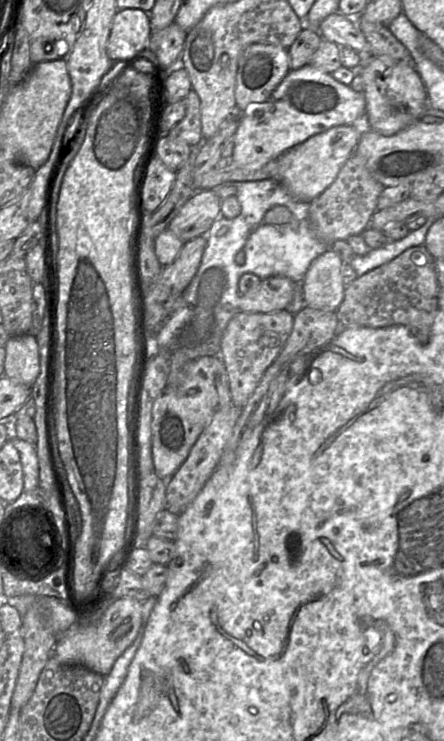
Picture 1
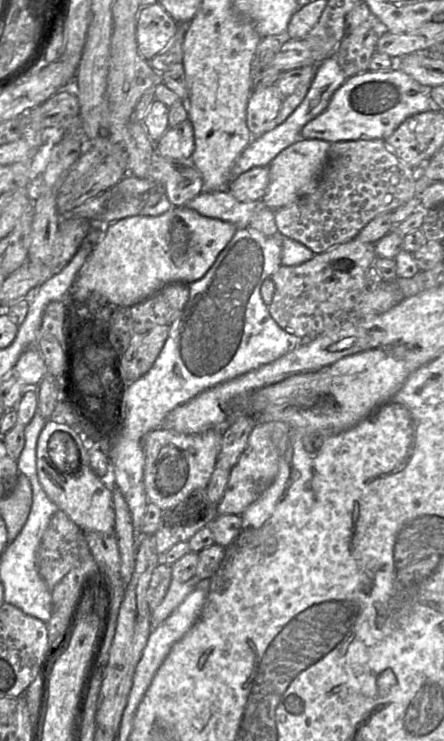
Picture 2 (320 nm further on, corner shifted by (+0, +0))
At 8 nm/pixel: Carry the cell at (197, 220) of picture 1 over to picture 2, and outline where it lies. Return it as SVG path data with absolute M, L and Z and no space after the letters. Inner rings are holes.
M268 166L255 167L233 178L228 186L228 192L240 202L261 201L268 185Z

